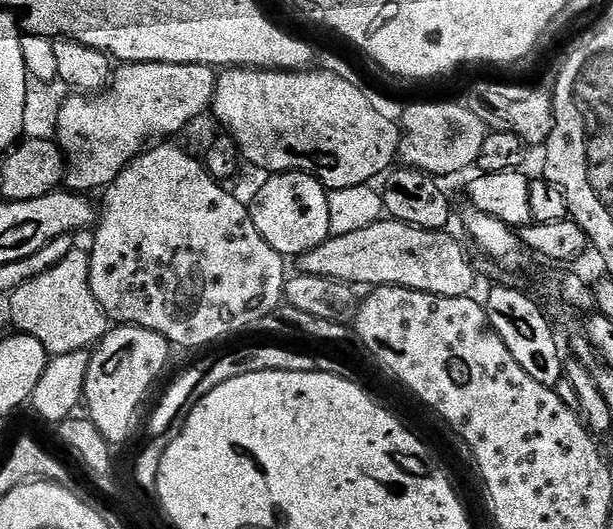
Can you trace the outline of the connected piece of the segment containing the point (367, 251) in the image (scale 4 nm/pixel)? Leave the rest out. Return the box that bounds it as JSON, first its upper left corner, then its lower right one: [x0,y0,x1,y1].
[297,219,475,297]

